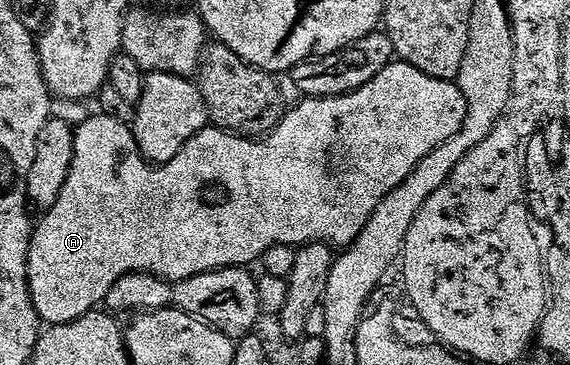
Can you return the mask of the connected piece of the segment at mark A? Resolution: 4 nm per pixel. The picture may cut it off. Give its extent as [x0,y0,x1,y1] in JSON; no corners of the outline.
[29,63,469,326]

